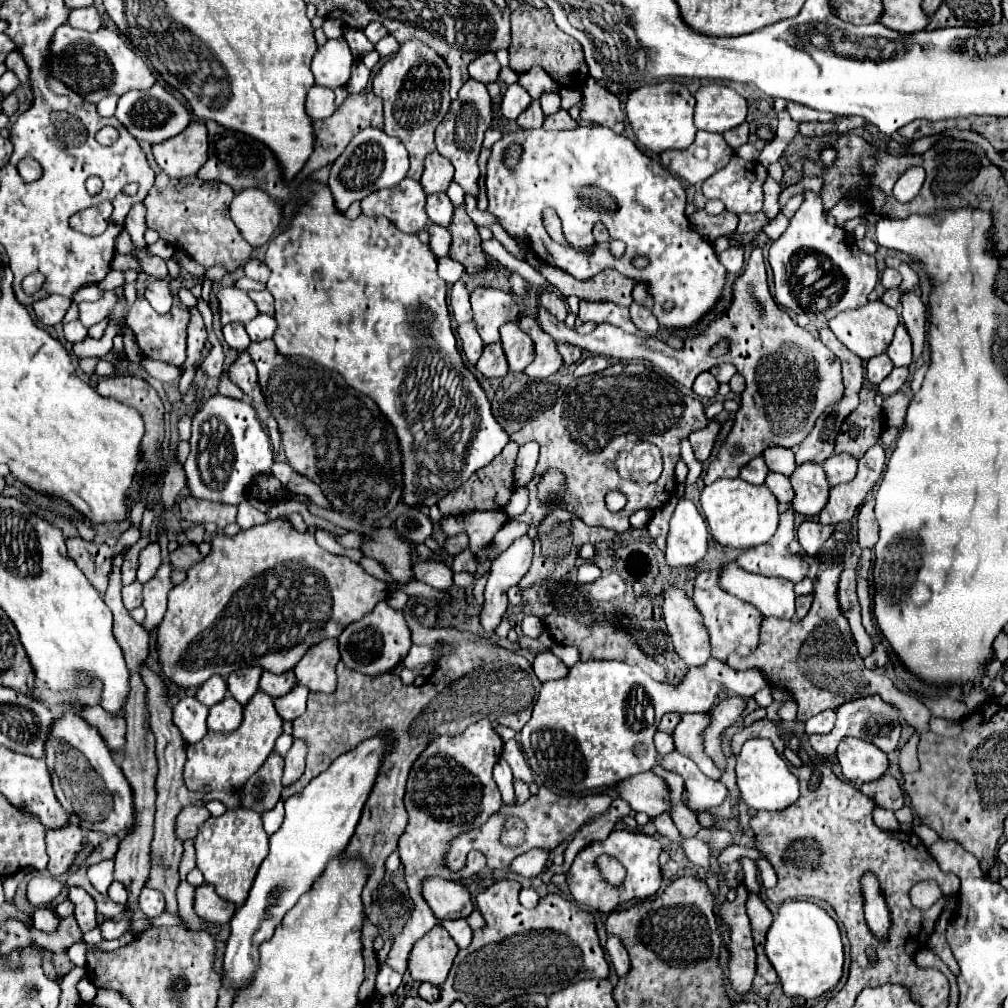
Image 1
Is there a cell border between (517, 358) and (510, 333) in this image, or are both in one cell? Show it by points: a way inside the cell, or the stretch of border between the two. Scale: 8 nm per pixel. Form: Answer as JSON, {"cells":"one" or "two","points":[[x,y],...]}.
{"cells":"one","points":[[510,351]]}

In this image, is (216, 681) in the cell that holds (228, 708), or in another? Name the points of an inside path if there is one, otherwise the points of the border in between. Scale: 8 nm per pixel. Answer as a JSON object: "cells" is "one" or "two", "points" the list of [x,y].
{"cells":"two","points":[[208,708],[213,708],[213,705],[217,705],[217,703],[220,703],[229,693]]}

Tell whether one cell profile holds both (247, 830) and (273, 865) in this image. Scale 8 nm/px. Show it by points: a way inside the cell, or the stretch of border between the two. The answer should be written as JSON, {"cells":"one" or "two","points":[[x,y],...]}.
{"cells":"two","points":[[236,908],[241,908],[242,904],[245,904],[257,871],[268,855],[269,836]]}

